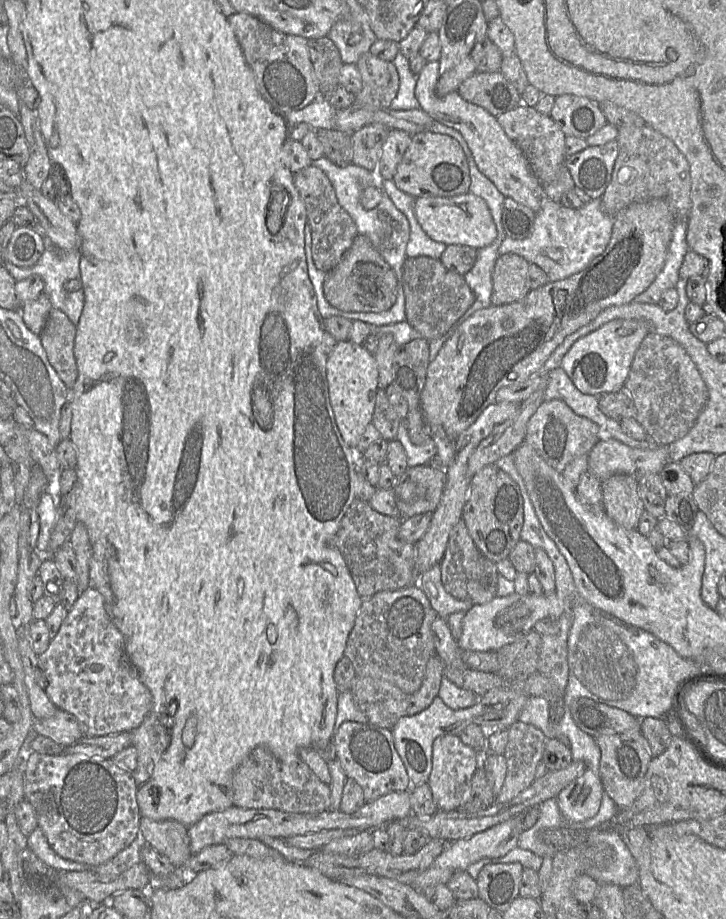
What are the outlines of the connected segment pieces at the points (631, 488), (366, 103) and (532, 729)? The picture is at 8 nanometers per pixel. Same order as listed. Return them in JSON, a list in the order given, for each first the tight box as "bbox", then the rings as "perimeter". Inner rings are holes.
[{"bbox":[601,474,644,530],"perimeter":[[[615,474],[601,483],[603,506],[607,516],[626,530],[636,530],[644,505],[638,494],[637,478]]]},{"bbox":[352,52,399,111],"perimeter":[[[366,52],[355,64],[361,75],[362,87],[354,95],[352,105],[369,111],[389,108],[399,88],[399,75],[394,63]]]},{"bbox":[495,720,545,803],"perimeter":[[[518,720],[510,726],[503,754],[507,763],[507,774],[495,799],[496,803],[510,801],[535,781],[545,743],[544,733],[534,725]]]}]

